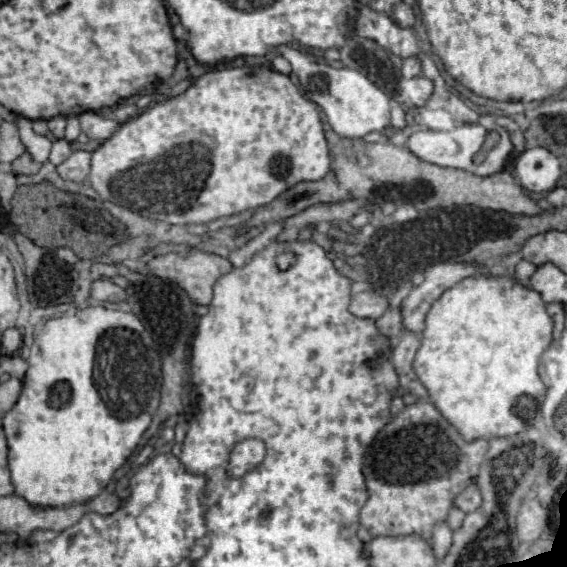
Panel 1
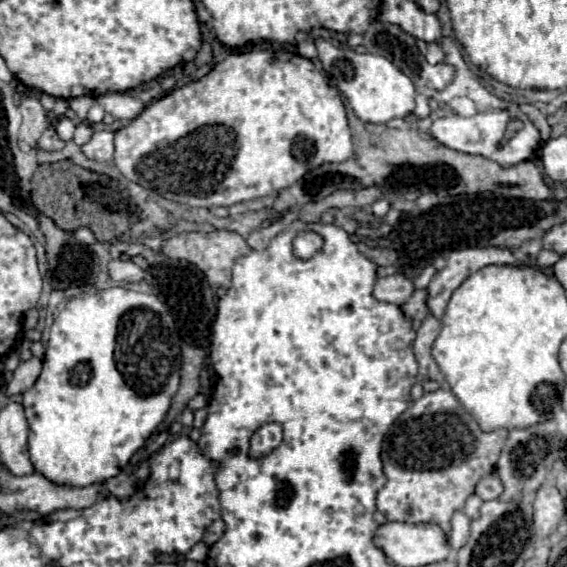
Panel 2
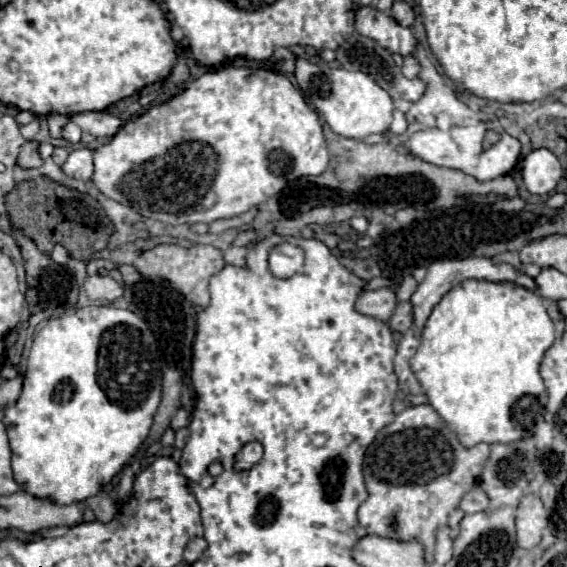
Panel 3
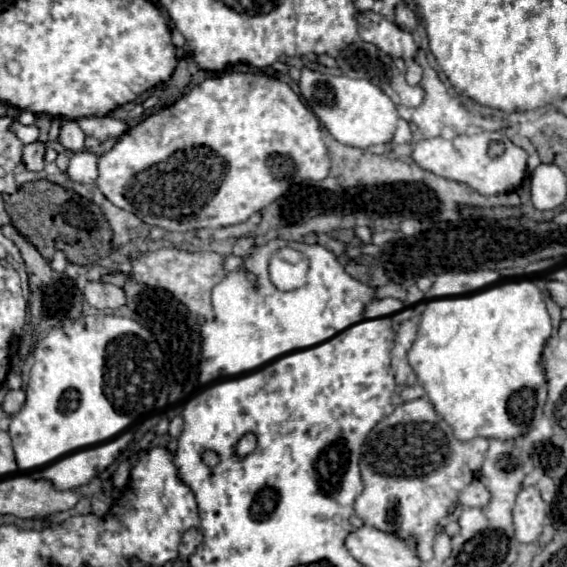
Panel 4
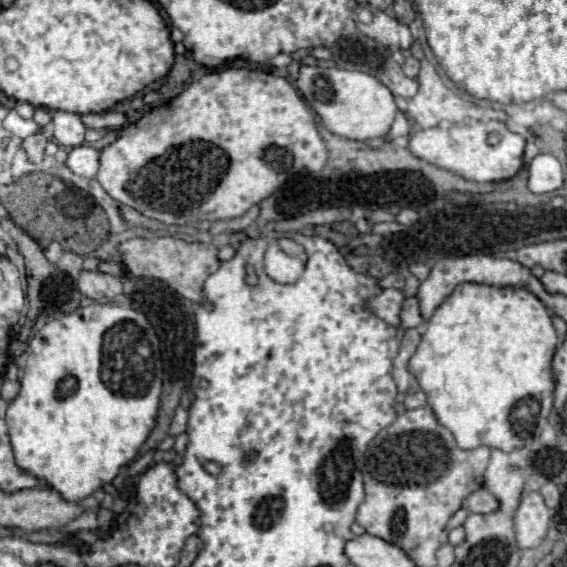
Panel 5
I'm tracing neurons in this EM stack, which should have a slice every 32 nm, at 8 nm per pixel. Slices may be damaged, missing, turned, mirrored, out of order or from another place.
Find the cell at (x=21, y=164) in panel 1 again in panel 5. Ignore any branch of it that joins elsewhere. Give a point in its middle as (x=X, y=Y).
(x=35, y=145)

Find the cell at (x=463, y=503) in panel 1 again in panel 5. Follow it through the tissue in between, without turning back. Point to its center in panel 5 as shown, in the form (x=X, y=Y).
(x=483, y=502)

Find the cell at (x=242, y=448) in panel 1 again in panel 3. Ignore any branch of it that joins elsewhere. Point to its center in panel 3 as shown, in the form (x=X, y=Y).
(x=251, y=454)

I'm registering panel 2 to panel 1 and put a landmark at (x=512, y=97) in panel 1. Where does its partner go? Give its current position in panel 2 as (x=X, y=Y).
(x=536, y=85)

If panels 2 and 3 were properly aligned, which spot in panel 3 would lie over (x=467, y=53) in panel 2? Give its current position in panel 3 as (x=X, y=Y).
(x=443, y=66)

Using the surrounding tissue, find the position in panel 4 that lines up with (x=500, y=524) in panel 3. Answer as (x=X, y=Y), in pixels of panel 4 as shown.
(x=498, y=518)

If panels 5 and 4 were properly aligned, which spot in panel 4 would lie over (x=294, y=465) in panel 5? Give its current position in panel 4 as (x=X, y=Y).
(x=291, y=456)

